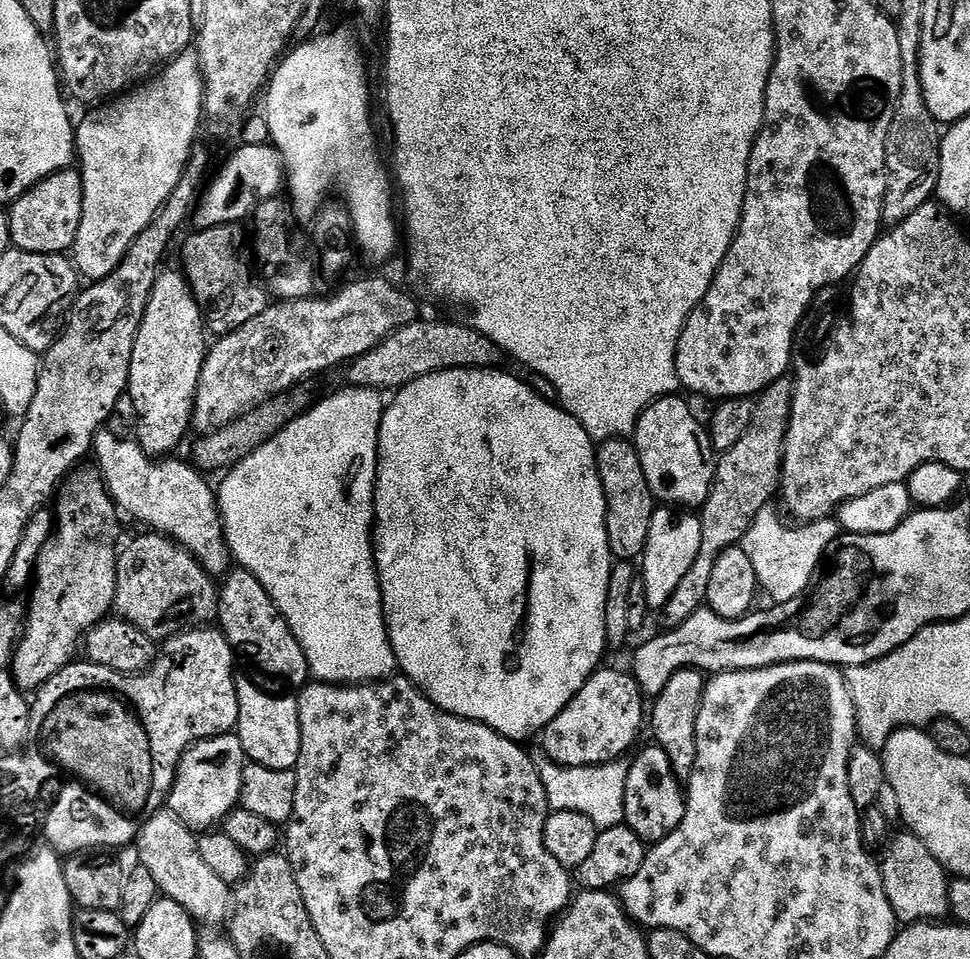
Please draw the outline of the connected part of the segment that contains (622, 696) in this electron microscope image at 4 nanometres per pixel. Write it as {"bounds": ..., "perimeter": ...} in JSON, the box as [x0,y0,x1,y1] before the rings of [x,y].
{"bounds":[543,666,646,768],"perimeter":[[[604,666],[593,672],[592,677],[578,690],[576,697],[543,730],[543,755],[553,763],[566,768],[594,767],[619,760],[624,751],[636,740],[640,727],[646,724],[646,697],[636,684],[635,675],[613,666]]]}

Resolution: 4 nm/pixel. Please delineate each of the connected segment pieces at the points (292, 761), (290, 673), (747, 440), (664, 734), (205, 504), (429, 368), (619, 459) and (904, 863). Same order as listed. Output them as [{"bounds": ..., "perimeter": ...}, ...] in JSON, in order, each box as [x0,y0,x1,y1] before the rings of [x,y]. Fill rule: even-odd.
[{"bounds":[237,678,302,771],"perimeter":[[[244,678],[237,679],[240,722],[238,735],[244,747],[245,757],[251,763],[261,764],[270,770],[293,771],[298,762],[302,734],[298,722],[298,706],[295,699],[288,696],[271,696],[260,688],[255,688]]]},{"bounds":[218,566,310,690],"perimeter":[[[236,566],[223,577],[220,589],[220,615],[218,627],[230,642],[233,652],[253,660],[268,676],[277,676],[288,684],[293,684],[296,690],[309,683],[310,673],[306,654],[294,638],[294,630],[286,622],[286,618],[274,606],[270,594],[245,568]]]},{"bounds":[662,378,792,629],"perimeter":[[[781,378],[759,393],[754,400],[754,418],[750,418],[746,434],[742,434],[738,446],[719,457],[716,480],[698,512],[702,526],[702,546],[698,550],[698,558],[694,558],[690,574],[686,574],[682,582],[678,582],[677,589],[674,594],[670,594],[662,609],[665,625],[669,629],[686,622],[692,614],[707,605],[710,573],[714,571],[714,562],[718,562],[718,554],[722,554],[722,550],[727,548],[737,547],[750,530],[759,511],[773,503],[772,495],[775,492],[777,495],[780,484],[784,435],[788,432],[788,419],[792,413],[792,385],[791,379]]]},{"bounds":[650,669,705,782],"perimeter":[[[696,669],[679,670],[670,678],[663,692],[653,701],[650,708],[653,741],[666,752],[675,776],[682,782],[686,782],[696,769],[697,718],[698,710],[701,709],[701,699],[704,696],[705,683],[702,672]]]},{"bounds":[92,430,230,578],"perimeter":[[[102,430],[94,438],[92,452],[96,456],[95,467],[104,478],[104,483],[108,485],[108,492],[116,502],[116,507],[121,513],[129,512],[132,516],[137,516],[151,531],[160,533],[161,536],[170,536],[176,543],[180,544],[202,567],[214,578],[220,578],[229,571],[230,553],[228,542],[224,539],[224,525],[220,522],[220,510],[218,507],[218,496],[207,484],[205,477],[191,463],[183,464],[177,458],[164,458],[157,462],[153,457],[148,456],[135,439],[123,440],[116,432]]]},{"bounds":[354,318,502,390],"perimeter":[[[417,318],[412,324],[394,330],[380,344],[354,361],[356,384],[360,390],[399,390],[418,378],[426,378],[435,372],[455,368],[490,368],[502,360],[500,347],[486,338],[471,323],[451,324],[448,320],[436,320],[427,324]]]},{"bounds":[596,438,654,562],"perimeter":[[[628,438],[603,441],[596,449],[596,465],[608,507],[606,530],[612,555],[620,562],[635,561],[643,557],[654,511],[654,497],[646,482],[646,474],[642,474],[642,462],[635,443]]]},{"bounds":[882,834,950,925],"perimeter":[[[911,834],[903,835],[896,841],[893,839],[887,845],[888,853],[885,854],[884,860],[882,859],[886,898],[890,898],[890,906],[901,925],[943,921],[950,912],[948,907],[949,873],[944,871],[938,858],[934,858],[934,854],[926,850],[926,846],[920,839]]]}]

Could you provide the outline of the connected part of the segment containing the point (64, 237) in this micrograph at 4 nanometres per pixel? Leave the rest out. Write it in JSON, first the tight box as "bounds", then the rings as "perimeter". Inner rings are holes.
{"bounds":[7,166,84,256],"perimeter":[[[69,166],[38,181],[23,192],[7,209],[12,248],[30,254],[59,256],[67,253],[78,238],[78,226],[82,222],[84,179],[75,167]]]}

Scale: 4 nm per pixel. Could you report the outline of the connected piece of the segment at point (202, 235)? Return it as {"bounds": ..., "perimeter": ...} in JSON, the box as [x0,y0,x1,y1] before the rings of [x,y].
{"bounds":[180,224,270,338],"perimeter":[[[223,224],[213,228],[192,230],[192,233],[184,240],[180,248],[180,264],[184,277],[188,280],[190,290],[200,306],[200,312],[204,316],[204,327],[213,337],[219,338],[230,335],[232,332],[245,326],[246,322],[253,321],[258,314],[268,309],[270,299],[264,289],[262,281],[256,277],[256,272],[250,265],[244,264],[244,256],[240,253],[240,231],[235,224]]]}

